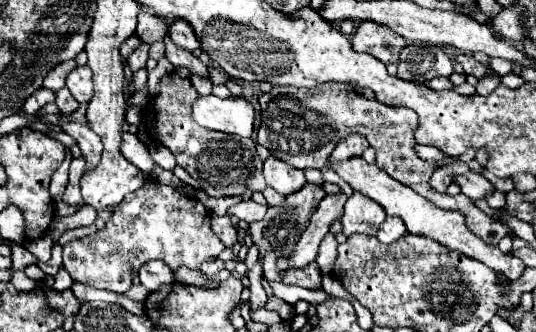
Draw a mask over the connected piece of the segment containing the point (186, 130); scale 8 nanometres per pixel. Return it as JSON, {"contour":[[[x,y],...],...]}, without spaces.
{"contour":[[[168,73],[160,79],[160,95],[146,107],[146,123],[154,139],[166,145],[180,167],[184,167],[200,185],[208,187],[212,197],[244,195],[246,191],[264,191],[262,157],[256,153],[256,143],[238,135],[224,135],[210,129],[202,129],[190,119],[190,105],[198,97],[190,79],[182,79],[176,73]]]}

